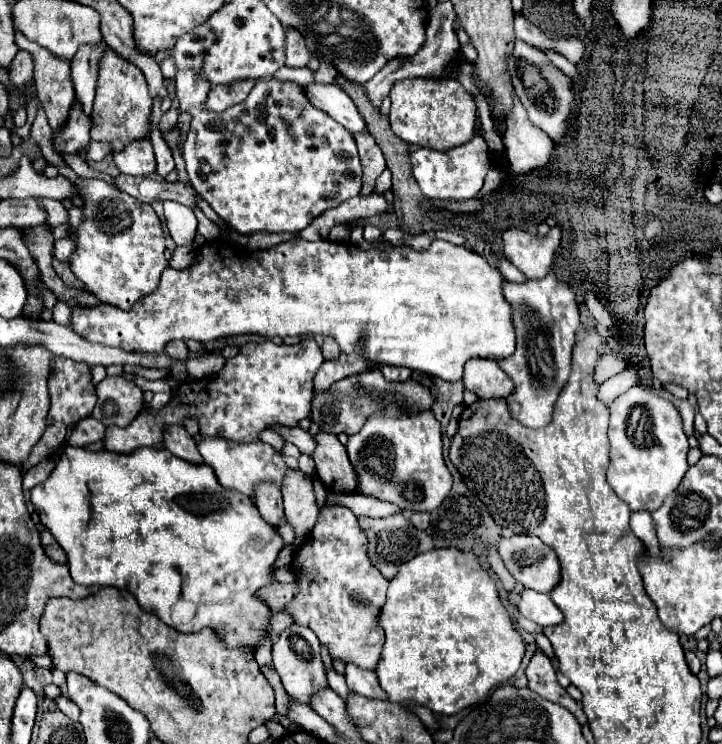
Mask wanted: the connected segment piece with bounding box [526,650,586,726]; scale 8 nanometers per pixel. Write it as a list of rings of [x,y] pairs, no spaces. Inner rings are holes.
[[[536,650],[528,668],[526,668],[526,676],[528,676],[528,688],[536,694],[540,694],[542,698],[554,702],[554,704],[560,704],[564,706],[566,710],[570,710],[578,724],[584,726],[586,724],[586,714],[582,710],[582,704],[576,702],[574,698],[570,698],[566,694],[566,690],[558,684],[556,680],[556,670],[550,662],[550,658],[542,652],[542,650]]]

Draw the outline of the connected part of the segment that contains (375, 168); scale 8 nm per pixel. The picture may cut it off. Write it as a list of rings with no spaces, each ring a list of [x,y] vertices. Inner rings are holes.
[[[364,132],[360,136],[354,136],[354,140],[358,144],[358,154],[360,154],[362,170],[364,170],[360,196],[368,196],[374,190],[376,178],[386,170],[386,160],[384,160],[382,150],[378,148],[378,144],[374,142],[374,138],[368,132]]]

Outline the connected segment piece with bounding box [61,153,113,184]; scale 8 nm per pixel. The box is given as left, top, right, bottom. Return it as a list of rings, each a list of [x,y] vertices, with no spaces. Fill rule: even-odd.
[[[61,154],[64,162],[72,169],[78,176],[86,179],[101,179],[109,184],[113,183],[112,177],[109,174],[98,172],[88,166],[86,160],[79,155]]]

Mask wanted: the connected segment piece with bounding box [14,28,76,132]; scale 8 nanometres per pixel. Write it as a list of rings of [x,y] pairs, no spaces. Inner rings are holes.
[[[14,28],[16,44],[20,50],[26,50],[34,58],[34,82],[38,90],[38,100],[44,106],[44,112],[48,116],[50,128],[58,132],[70,118],[70,110],[74,106],[74,88],[72,78],[68,76],[70,64],[64,64],[62,60],[56,60],[48,50],[42,46],[28,42],[24,34]]]

